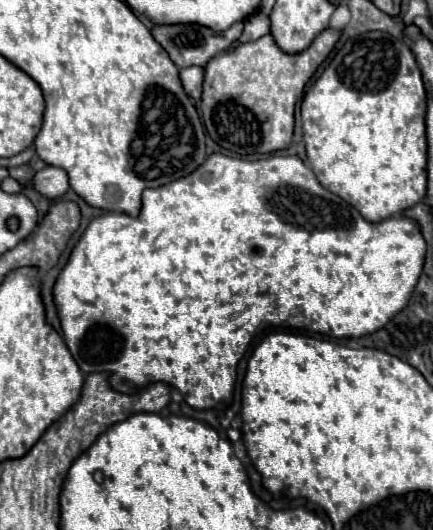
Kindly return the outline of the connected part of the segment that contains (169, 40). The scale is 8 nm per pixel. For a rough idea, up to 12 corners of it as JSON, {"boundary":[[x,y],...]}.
{"boundary":[[155,24],[175,66],[205,66],[241,36],[201,24]]}

